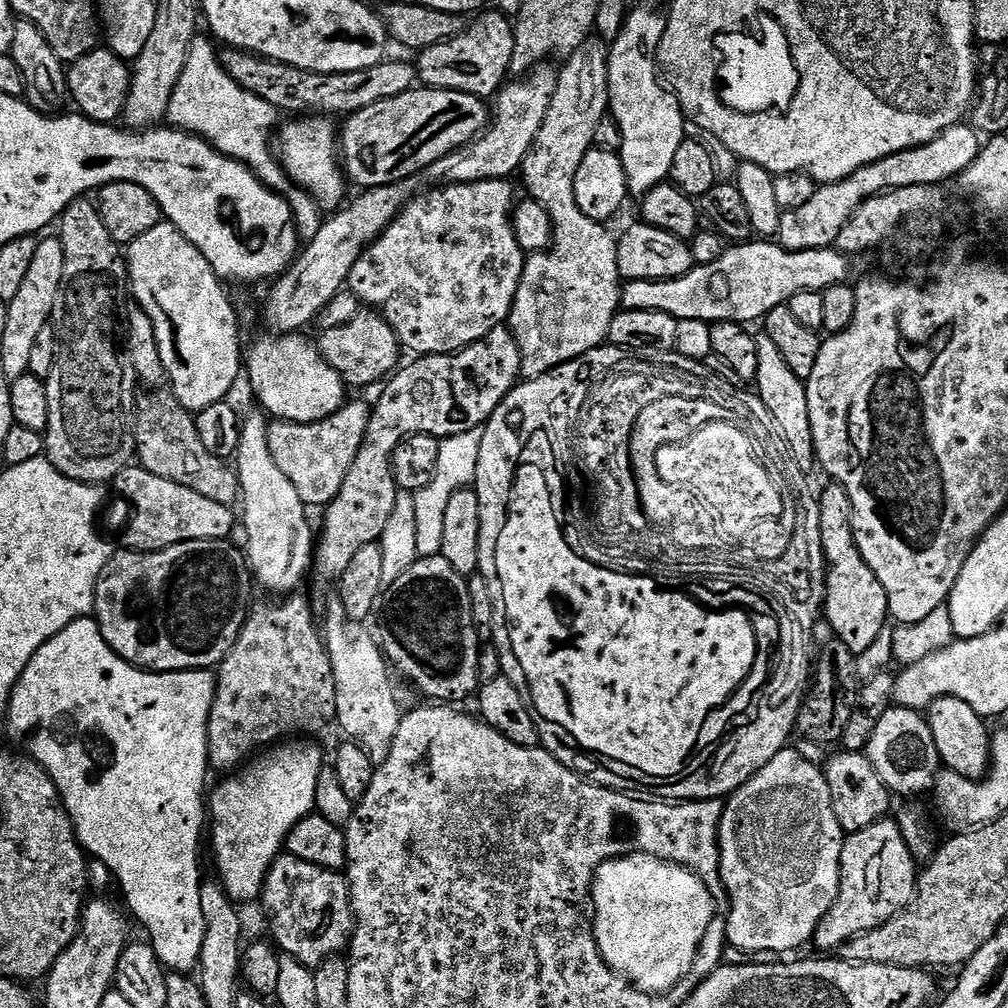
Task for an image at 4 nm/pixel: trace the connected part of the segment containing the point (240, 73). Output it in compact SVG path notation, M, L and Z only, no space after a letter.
M225 47L219 53L220 64L224 67L226 74L242 86L242 90L250 90L250 94L258 94L270 106L276 108L277 113L284 112L316 112L320 118L347 118L358 110L366 110L366 106L374 106L374 102L382 102L386 98L394 98L403 92L417 87L418 73L411 63L404 60L385 59L382 64L375 64L366 70L354 70L353 72L335 72L334 74L322 74L321 72L307 72L301 68L295 68L289 64L283 64L277 60L267 60L265 56L256 56L252 52L244 52L241 48Z

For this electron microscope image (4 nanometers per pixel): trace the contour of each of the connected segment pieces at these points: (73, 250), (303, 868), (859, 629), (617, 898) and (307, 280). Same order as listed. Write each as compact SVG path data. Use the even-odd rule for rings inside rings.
M81 198L72 203L68 207L63 216L58 221L58 239L64 247L64 269L62 270L62 286L58 290L58 298L54 302L54 310L52 311L51 327L56 334L56 357L54 358L54 366L52 372L48 375L46 381L48 386L48 397L50 398L50 422L48 423L47 432L43 433L44 447L46 449L46 458L56 469L62 474L66 474L66 478L77 480L83 484L95 484L104 486L115 481L116 475L123 468L129 467L133 463L136 454L136 425L138 423L138 404L136 408L136 388L138 389L138 381L136 379L136 371L128 357L128 345L126 343L126 317L128 315L128 305L130 303L130 285L128 283L128 265L125 257L122 255L121 245L116 243L116 239L110 234L110 230L106 230L106 222L102 222L100 217L100 209L95 203L92 204L88 198Z
M281 854L264 880L263 900L271 939L285 957L292 957L315 970L322 961L343 953L343 948L345 951L351 945L354 931L352 898L348 894L347 879L340 872Z
M828 482L824 488L824 493L819 493L818 496L819 512L820 525L818 525L818 531L822 538L826 565L826 595L822 600L822 612L832 627L835 639L841 640L852 652L859 654L873 645L884 625L889 623L888 595L882 586L882 582L878 582L878 578L874 578L874 570L870 570L870 566L866 566L866 562L854 542L852 507L850 506L850 498L843 486L835 482Z
M633 851L630 856L619 856L616 860L608 860L600 865L592 878L590 908L594 913L592 934L596 937L596 945L608 967L642 992L668 994L691 970L718 904L700 877L688 868L668 860L659 860L656 856L647 856L644 852Z
M411 179L399 184L387 184L381 188L370 188L359 193L360 197L347 206L333 211L332 216L321 223L318 234L303 245L302 251L291 268L271 285L264 300L264 316L273 333L296 334L308 323L315 321L328 304L347 285L354 262L364 253L368 245L392 225L393 220L417 195L418 188ZM349 207L349 208L348 208ZM276 284L276 285L275 285Z

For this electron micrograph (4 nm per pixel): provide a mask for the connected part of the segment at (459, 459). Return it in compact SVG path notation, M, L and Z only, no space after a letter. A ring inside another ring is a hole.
M483 427L466 430L462 434L447 437L441 443L438 454L438 470L434 474L430 486L421 492L415 493L415 525L417 527L417 554L420 558L438 556L442 550L442 533L444 516L450 498L460 488L470 488L475 485L476 471L478 470L478 450L482 450Z

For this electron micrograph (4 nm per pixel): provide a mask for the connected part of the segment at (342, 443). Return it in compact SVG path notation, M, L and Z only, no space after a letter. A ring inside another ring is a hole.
M362 401L345 403L330 418L313 424L291 424L288 420L273 419L268 426L268 445L278 470L294 482L294 490L306 506L327 506L342 488L346 474L366 438L372 408Z

